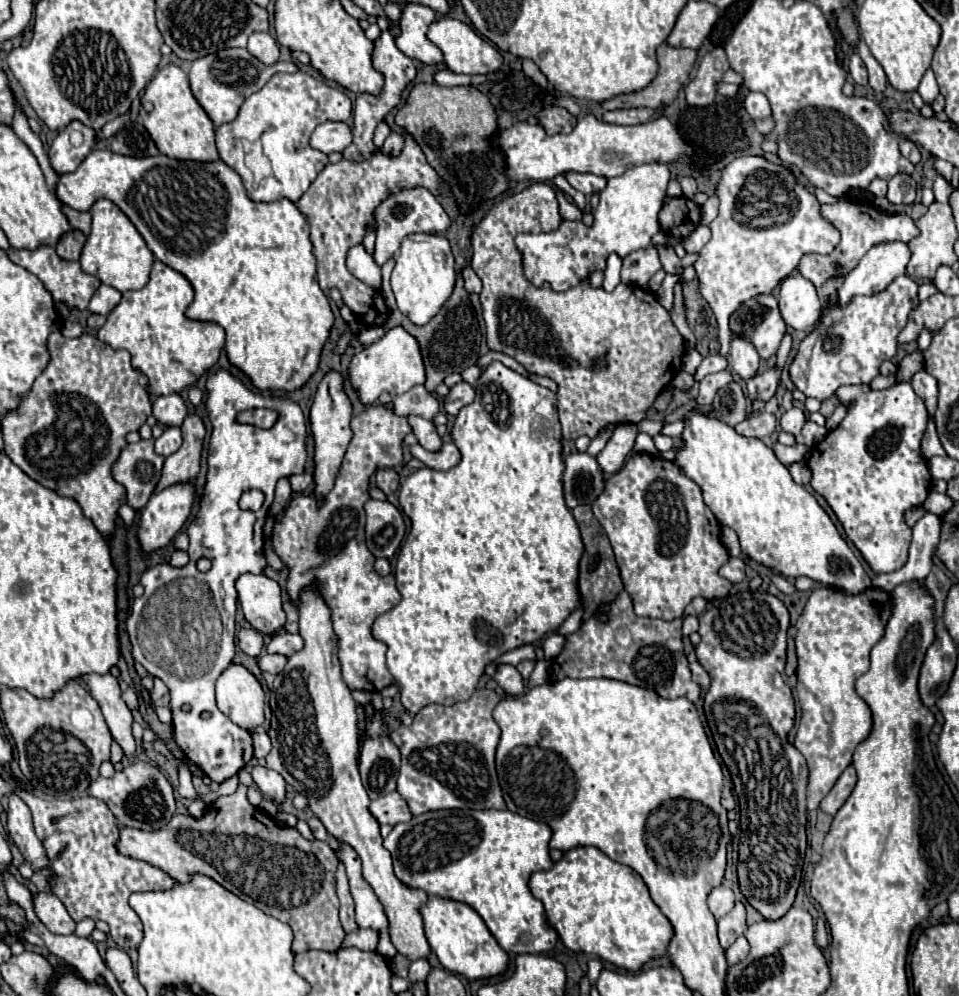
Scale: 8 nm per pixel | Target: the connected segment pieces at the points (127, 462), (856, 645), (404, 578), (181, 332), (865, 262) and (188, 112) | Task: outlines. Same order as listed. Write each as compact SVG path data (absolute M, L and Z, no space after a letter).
M140 440L126 446L114 466L114 480L126 488L128 506L140 510L148 504L160 482L162 466L164 458L154 452L154 440Z
M816 588L810 594L810 598L796 622L796 628L798 628L798 636L796 636L798 686L796 686L796 690L798 690L798 698L800 698L802 718L800 718L794 746L806 758L806 764L810 768L808 808L818 808L818 802L830 792L830 788L836 784L840 774L850 766L856 746L860 742L864 742L872 732L872 712L870 712L868 704L856 694L854 682L858 676L862 676L868 670L870 648L882 638L888 616L890 616L890 596L884 590L870 588L862 594L848 596L848 594L832 590L832 588Z
M494 362L484 370L474 390L476 390L476 400L458 412L454 428L452 428L452 438L454 438L454 444L462 452L462 462L448 472L422 468L410 474L400 488L400 506L406 512L406 516L410 516L410 522L412 522L410 534L396 562L396 588L402 594L402 600L398 606L394 606L394 610L376 618L374 628L372 628L374 638L388 644L388 654L386 654L388 670L400 686L402 706L410 714L418 714L428 704L456 704L456 702L468 700L472 692L476 690L476 684L480 676L484 674L486 664L490 664L492 660L498 660L508 650L514 650L522 644L540 642L546 634L556 632L562 626L562 622L576 608L580 608L580 602L582 602L582 596L578 592L578 562L582 558L584 548L582 548L578 524L574 522L572 512L566 508L564 494L562 494L564 466L562 466L562 444L560 444L562 434L560 434L560 422L558 422L558 412L556 412L556 394L548 388L538 386L530 378L506 368L500 362Z
M156 260L150 272L150 282L138 292L124 292L122 302L108 314L106 324L98 330L98 338L102 342L112 346L114 350L124 348L132 354L132 366L134 370L138 370L148 378L148 394L152 396L178 394L184 388L194 386L200 376L204 376L212 366L216 366L218 356L224 348L224 330L218 324L200 324L184 316L192 300L194 300L194 290L190 282L180 272Z
M894 240L894 242L882 242L882 244L876 244L872 246L864 258L858 262L858 266L846 276L842 288L838 290L838 298L842 304L846 304L852 296L856 294L876 294L880 290L884 290L896 276L904 274L906 272L906 264L910 262L910 248L906 242L900 242L900 240Z
M168 64L148 82L142 96L140 118L164 156L192 162L216 162L220 158L214 144L214 124L194 98L182 68Z

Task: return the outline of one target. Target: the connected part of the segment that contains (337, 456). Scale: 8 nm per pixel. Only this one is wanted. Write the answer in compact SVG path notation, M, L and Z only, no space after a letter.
M330 370L316 392L314 404L310 408L310 428L312 428L312 436L314 436L314 488L312 488L312 496L314 498L324 498L336 482L336 476L340 472L346 448L352 440L352 428L350 428L350 420L352 420L352 400L344 390L344 376L336 370Z

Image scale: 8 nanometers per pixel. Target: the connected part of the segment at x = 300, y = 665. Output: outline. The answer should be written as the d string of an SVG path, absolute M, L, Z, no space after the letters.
M306 586L300 592L298 610L300 636L306 646L294 654L286 668L274 678L270 700L272 720L268 730L272 750L260 764L276 770L308 800L308 808L322 820L330 836L356 850L362 860L362 876L376 892L388 916L388 934L396 950L408 960L430 958L432 948L424 936L424 920L420 914L428 896L422 894L422 890L410 890L398 882L392 870L392 856L382 846L378 822L368 812L370 798L358 774L358 716L350 688L342 680L338 638L332 628L330 608L314 586Z

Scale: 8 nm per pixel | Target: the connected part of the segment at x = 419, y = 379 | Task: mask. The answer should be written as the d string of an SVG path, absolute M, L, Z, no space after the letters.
M402 326L390 328L378 342L360 350L350 362L350 380L352 386L360 392L360 400L364 404L374 404L382 392L392 396L400 396L408 392L416 384L424 384L426 370L420 354L418 340L406 332Z

